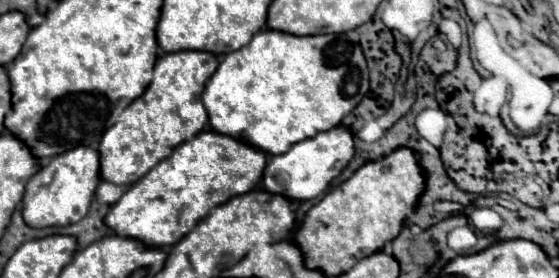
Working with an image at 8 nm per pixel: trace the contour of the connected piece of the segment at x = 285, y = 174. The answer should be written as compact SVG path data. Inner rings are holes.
M334 127L330 131L318 133L316 137L298 141L290 147L290 151L282 155L274 155L268 159L262 185L268 193L282 195L286 199L306 201L318 197L332 179L340 175L340 171L348 165L348 161L354 157L354 141L352 131L348 127Z

